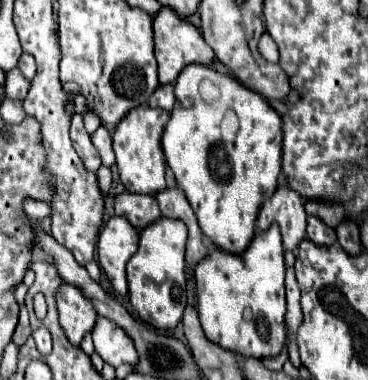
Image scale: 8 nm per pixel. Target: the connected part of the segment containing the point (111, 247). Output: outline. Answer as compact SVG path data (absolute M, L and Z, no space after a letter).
M112 216L98 236L98 262L118 294L128 294L126 264L138 250L138 232L122 216Z

